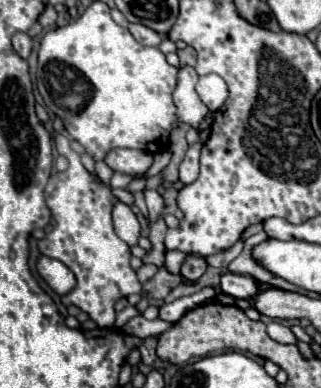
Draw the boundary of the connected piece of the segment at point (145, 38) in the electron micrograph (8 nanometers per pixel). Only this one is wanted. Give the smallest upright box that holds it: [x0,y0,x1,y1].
[128,24,162,46]

